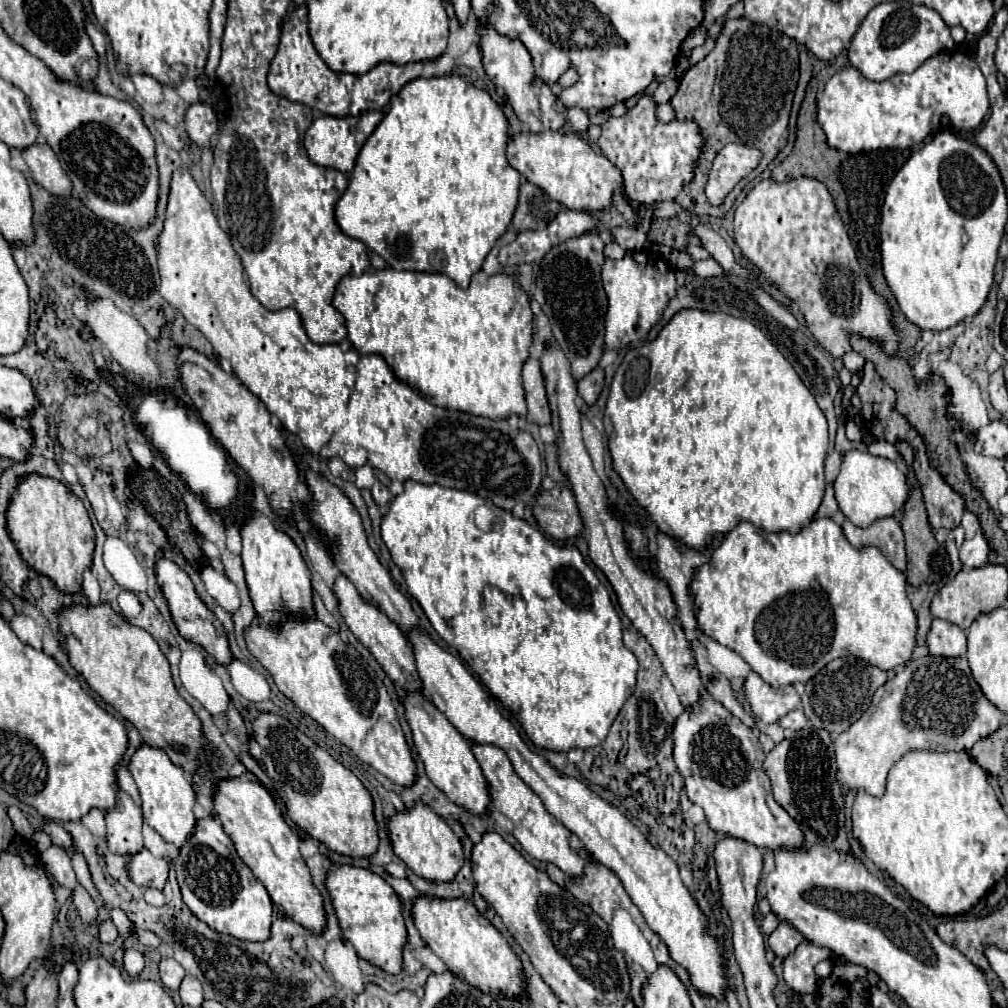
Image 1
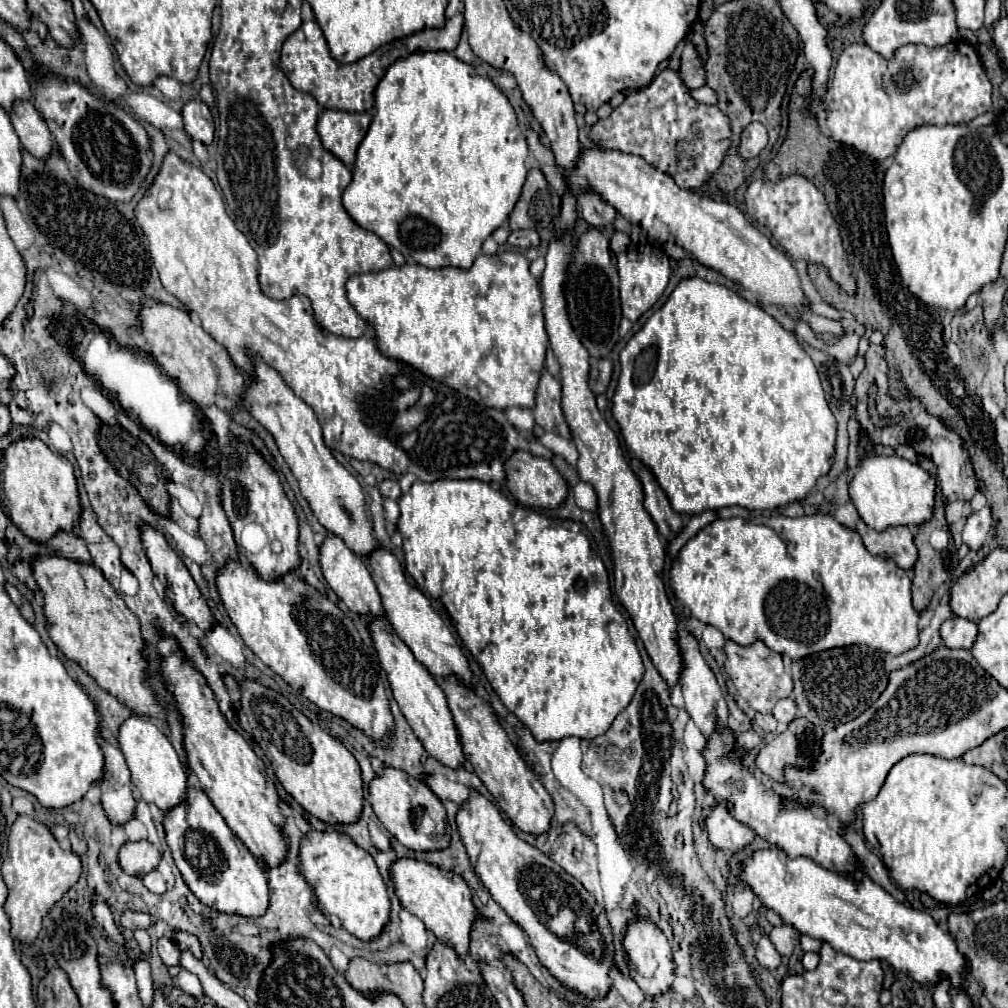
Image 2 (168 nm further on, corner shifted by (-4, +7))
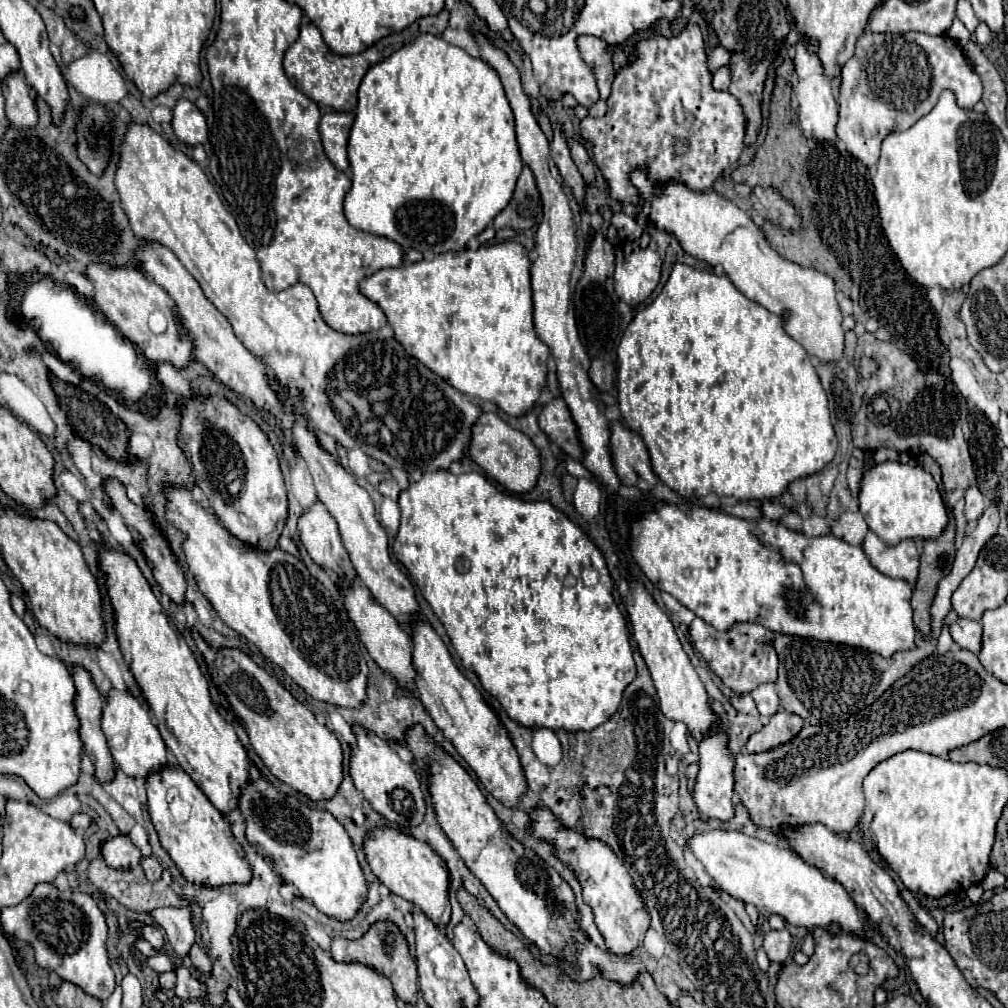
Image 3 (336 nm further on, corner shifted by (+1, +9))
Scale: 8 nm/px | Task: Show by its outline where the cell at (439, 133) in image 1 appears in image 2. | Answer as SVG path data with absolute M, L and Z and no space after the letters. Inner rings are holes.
M414 51L398 61L394 61L384 77L380 79L376 91L374 91L374 117L372 123L368 127L366 137L362 139L358 153L356 153L356 163L354 163L354 177L352 183L348 185L348 189L344 191L344 209L348 211L348 215L364 229L376 233L382 241L386 241L390 247L402 251L410 261L416 261L424 267L446 267L446 265L454 265L454 267L462 267L468 269L474 259L480 255L480 247L484 243L484 239L488 235L492 235L492 231L496 231L510 215L510 211L514 209L524 179L526 179L526 157L528 157L528 145L526 145L526 137L522 135L520 127L518 127L518 119L516 113L512 109L512 105L508 103L508 97L488 79L482 77L474 71L472 65L460 61L458 57L454 57L454 53L448 51Z

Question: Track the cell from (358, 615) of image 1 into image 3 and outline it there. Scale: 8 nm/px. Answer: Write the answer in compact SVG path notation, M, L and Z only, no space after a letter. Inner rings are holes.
M313 505L311 511L299 517L297 527L301 543L315 563L319 563L323 569L333 571L337 579L355 577L355 569L351 565L347 549L343 547L337 521L331 517L325 505Z

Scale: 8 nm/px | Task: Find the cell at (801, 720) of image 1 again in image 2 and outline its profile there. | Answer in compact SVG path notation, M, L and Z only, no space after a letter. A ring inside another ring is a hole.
M794 697L780 699L780 701L774 705L772 715L776 717L776 721L778 721L778 723L788 725L788 723L796 717L796 703L794 703Z

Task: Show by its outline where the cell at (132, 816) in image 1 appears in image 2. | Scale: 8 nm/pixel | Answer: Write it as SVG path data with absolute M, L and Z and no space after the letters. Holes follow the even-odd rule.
M102 725L98 727L98 743L104 753L104 771L100 779L102 805L110 821L118 825L118 823L128 821L136 809L130 771L126 767L122 751L102 737Z

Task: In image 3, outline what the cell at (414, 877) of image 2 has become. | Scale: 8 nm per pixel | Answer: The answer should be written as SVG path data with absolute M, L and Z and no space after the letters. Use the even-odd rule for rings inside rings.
M375 829L365 841L365 855L371 871L391 893L419 907L439 929L449 925L449 873L445 861L429 845L395 829Z

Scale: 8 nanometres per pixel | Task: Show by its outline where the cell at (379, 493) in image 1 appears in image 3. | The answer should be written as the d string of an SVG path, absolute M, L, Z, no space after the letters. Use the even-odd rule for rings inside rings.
M387 479L387 481L381 481L381 485L379 485L379 493L383 495L383 497L389 497L389 499L393 499L393 501L397 501L397 497L399 497L399 485L397 485L397 481L395 479Z

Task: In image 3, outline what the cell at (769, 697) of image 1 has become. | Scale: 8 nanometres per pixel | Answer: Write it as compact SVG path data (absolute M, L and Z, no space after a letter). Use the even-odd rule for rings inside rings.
M695 617L695 621L689 625L689 633L693 639L695 649L703 655L703 659L709 663L709 669L737 695L751 693L763 683L775 683L777 681L777 653L773 649L773 633L767 631L759 623L737 623L727 633L721 633L713 629L703 619Z

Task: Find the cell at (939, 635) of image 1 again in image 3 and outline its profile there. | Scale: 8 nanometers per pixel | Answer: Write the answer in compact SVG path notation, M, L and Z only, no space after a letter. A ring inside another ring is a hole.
M957 619L955 623L949 625L949 631L951 631L953 641L959 647L969 649L971 653L979 653L979 649L981 649L981 633L983 633L979 621Z

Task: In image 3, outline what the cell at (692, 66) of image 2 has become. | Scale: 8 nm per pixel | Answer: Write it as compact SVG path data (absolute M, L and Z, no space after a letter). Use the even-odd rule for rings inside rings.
M715 47L707 53L707 67L709 67L709 73L715 73L717 69L721 69L725 63L729 61L729 53L725 53L725 49L721 47Z

